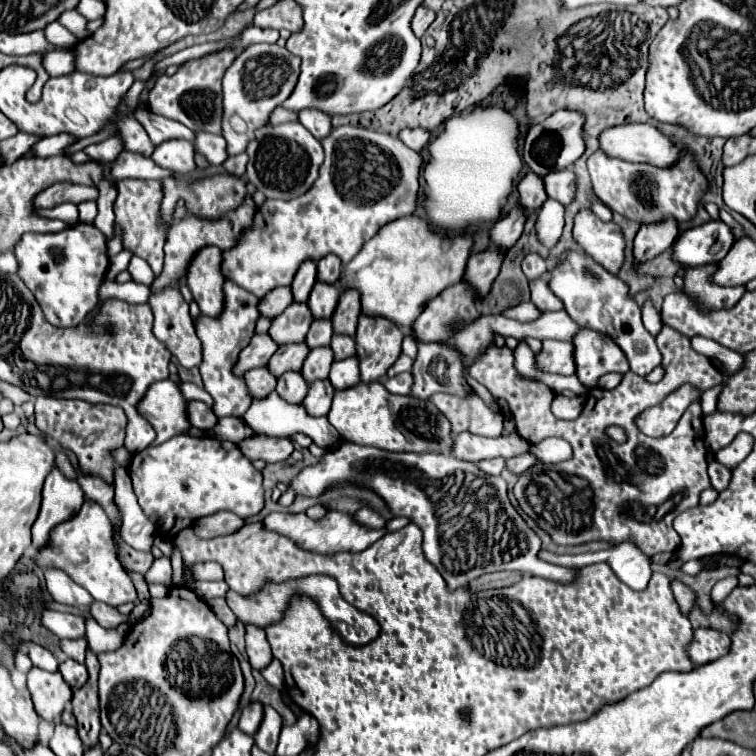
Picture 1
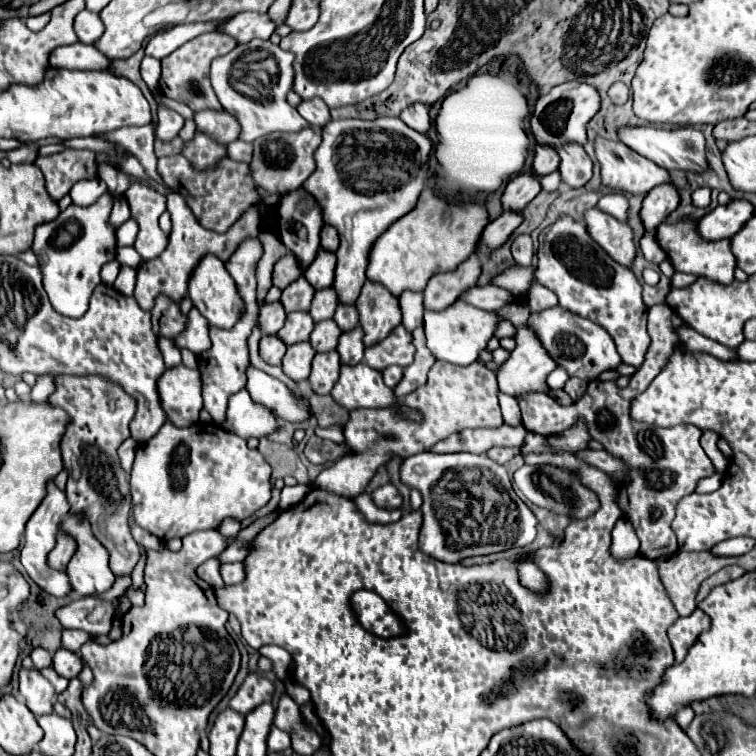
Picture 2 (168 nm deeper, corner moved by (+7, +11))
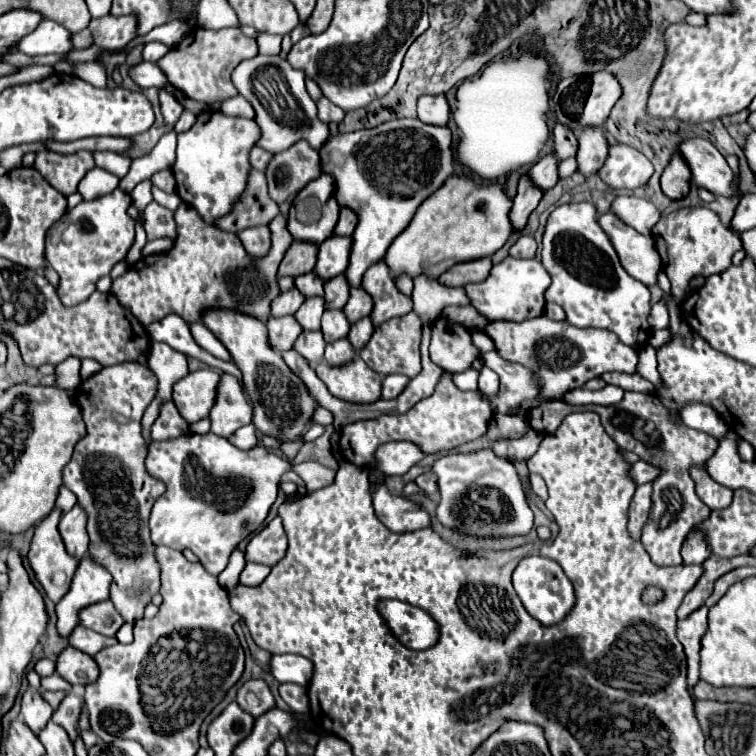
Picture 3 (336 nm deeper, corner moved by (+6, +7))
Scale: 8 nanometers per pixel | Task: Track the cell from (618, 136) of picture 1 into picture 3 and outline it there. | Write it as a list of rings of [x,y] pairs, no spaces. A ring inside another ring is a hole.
[[[703,138],[685,140],[679,146],[679,152],[689,162],[693,182],[699,188],[709,190],[715,196],[741,198],[739,188],[733,186],[737,178],[735,172],[729,168],[725,156],[709,140],[703,140]]]

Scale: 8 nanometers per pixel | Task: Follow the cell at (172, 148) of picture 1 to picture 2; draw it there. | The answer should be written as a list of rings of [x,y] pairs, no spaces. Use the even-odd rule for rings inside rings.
[[[168,108],[158,110],[158,128],[156,128],[156,138],[160,142],[172,142],[178,132],[184,126],[184,118],[178,116],[176,112],[170,112]]]

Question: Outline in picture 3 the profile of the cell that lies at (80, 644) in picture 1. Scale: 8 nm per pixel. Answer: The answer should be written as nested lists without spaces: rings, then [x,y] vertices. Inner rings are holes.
[[[79,626],[75,628],[75,632],[71,634],[69,638],[69,644],[75,646],[77,650],[83,650],[85,654],[89,656],[95,656],[99,650],[103,650],[105,646],[113,646],[117,644],[117,638],[109,638],[109,636],[103,636],[91,628],[85,628],[85,626]]]

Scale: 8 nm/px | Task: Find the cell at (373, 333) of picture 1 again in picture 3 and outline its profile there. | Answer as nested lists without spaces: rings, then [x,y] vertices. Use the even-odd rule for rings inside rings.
[[[379,260],[367,268],[367,272],[363,274],[361,286],[375,300],[375,308],[371,312],[375,326],[393,318],[393,316],[403,316],[413,310],[411,298],[397,290],[393,276],[391,276],[391,270],[385,264],[385,260]]]

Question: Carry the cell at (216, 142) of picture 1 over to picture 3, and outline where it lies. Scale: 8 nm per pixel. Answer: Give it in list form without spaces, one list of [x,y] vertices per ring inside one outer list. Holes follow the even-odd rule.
[[[235,96],[235,98],[229,98],[223,102],[221,106],[221,112],[227,112],[229,116],[243,116],[243,118],[253,118],[255,116],[255,110],[253,106],[249,104],[249,100],[245,100],[243,96]]]

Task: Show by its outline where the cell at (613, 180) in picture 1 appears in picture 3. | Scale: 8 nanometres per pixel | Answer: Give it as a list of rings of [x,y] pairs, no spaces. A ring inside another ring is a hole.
[[[625,144],[611,146],[605,164],[599,168],[601,180],[611,188],[635,190],[647,184],[651,174],[653,164],[649,162],[649,158]]]

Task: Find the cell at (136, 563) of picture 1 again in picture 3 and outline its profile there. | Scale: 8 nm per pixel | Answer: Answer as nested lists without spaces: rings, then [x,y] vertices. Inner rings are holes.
[[[121,362],[121,364],[115,364],[115,366],[107,366],[107,368],[103,368],[101,372],[97,372],[95,376],[83,380],[83,382],[79,384],[79,388],[77,388],[75,398],[77,398],[77,404],[81,406],[83,420],[85,420],[85,424],[87,424],[87,436],[77,442],[71,462],[63,468],[63,484],[77,496],[77,502],[83,504],[83,508],[87,510],[87,516],[89,516],[89,520],[87,520],[87,534],[89,534],[89,538],[91,538],[91,542],[89,542],[89,556],[91,556],[99,566],[103,566],[105,570],[109,570],[109,574],[113,576],[111,588],[109,588],[109,594],[111,594],[109,600],[115,604],[117,612],[121,614],[121,618],[123,618],[125,622],[129,622],[129,624],[135,624],[137,620],[143,618],[145,606],[151,602],[151,598],[159,592],[159,586],[161,586],[161,584],[159,584],[159,582],[161,582],[161,580],[159,580],[159,564],[157,564],[157,558],[155,558],[155,544],[151,542],[151,534],[149,534],[149,514],[151,514],[151,506],[153,506],[153,502],[157,500],[157,496],[161,496],[161,494],[165,492],[165,484],[163,484],[161,480],[153,478],[153,476],[147,472],[147,468],[145,468],[145,458],[147,458],[147,448],[149,448],[149,446],[147,446],[147,442],[145,442],[145,438],[143,438],[143,434],[141,434],[141,418],[143,418],[143,412],[147,410],[147,406],[151,404],[151,400],[155,398],[155,394],[157,394],[157,376],[153,374],[153,370],[151,370],[149,366],[145,366],[145,364],[141,364],[141,362]]]

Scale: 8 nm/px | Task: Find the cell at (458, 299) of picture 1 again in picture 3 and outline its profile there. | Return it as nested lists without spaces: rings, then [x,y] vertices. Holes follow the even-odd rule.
[[[489,256],[461,262],[461,264],[455,264],[453,268],[449,268],[445,274],[441,274],[439,282],[447,284],[447,286],[465,286],[469,282],[483,282],[489,276],[491,266],[493,264],[491,264]]]

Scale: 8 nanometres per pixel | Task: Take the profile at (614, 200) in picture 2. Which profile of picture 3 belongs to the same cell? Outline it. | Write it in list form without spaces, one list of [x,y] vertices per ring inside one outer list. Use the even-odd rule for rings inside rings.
[[[619,196],[613,202],[611,210],[619,214],[625,224],[635,226],[635,230],[643,234],[649,234],[653,224],[661,218],[661,212],[657,212],[657,208],[649,200],[637,196]]]

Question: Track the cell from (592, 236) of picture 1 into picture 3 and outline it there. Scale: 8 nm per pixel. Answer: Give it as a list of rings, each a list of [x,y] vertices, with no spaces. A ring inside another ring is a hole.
[[[613,212],[603,214],[599,218],[599,224],[611,236],[611,242],[619,252],[619,260],[623,268],[645,286],[657,284],[657,274],[661,272],[661,256],[655,248],[655,240],[627,226]]]

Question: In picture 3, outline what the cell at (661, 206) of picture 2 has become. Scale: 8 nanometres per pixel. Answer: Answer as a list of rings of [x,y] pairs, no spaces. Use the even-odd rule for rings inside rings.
[[[675,152],[671,162],[667,164],[667,168],[661,174],[663,194],[673,200],[685,198],[689,194],[689,182],[691,182],[691,168],[683,160],[683,156],[679,152]]]

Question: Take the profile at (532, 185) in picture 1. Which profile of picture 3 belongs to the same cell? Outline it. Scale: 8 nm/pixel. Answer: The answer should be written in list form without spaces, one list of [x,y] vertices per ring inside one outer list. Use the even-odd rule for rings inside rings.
[[[557,124],[553,130],[553,138],[555,138],[555,156],[559,156],[559,160],[577,154],[577,134],[569,126]]]

